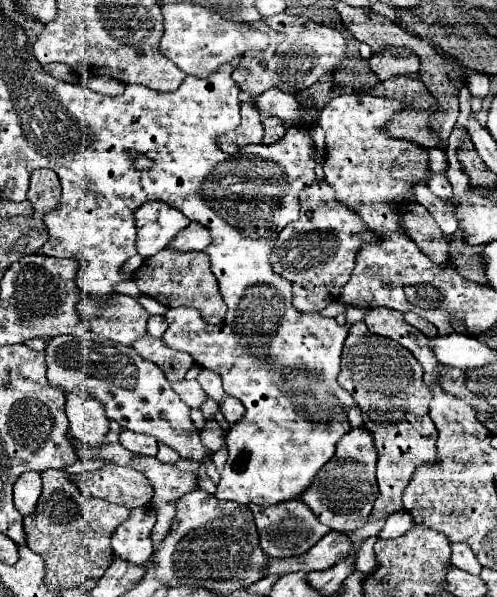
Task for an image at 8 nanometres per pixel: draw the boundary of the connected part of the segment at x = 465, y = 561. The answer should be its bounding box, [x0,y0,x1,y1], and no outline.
[451,543,481,575]

